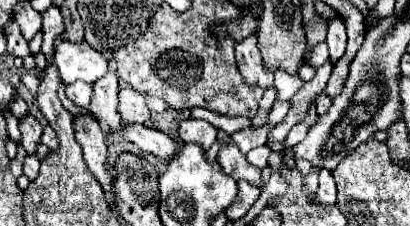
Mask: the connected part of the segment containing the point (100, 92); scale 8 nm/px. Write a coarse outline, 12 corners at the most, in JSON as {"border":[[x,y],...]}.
{"border":[[117,74],[93,86],[89,112],[111,132],[123,128],[117,112]]}

